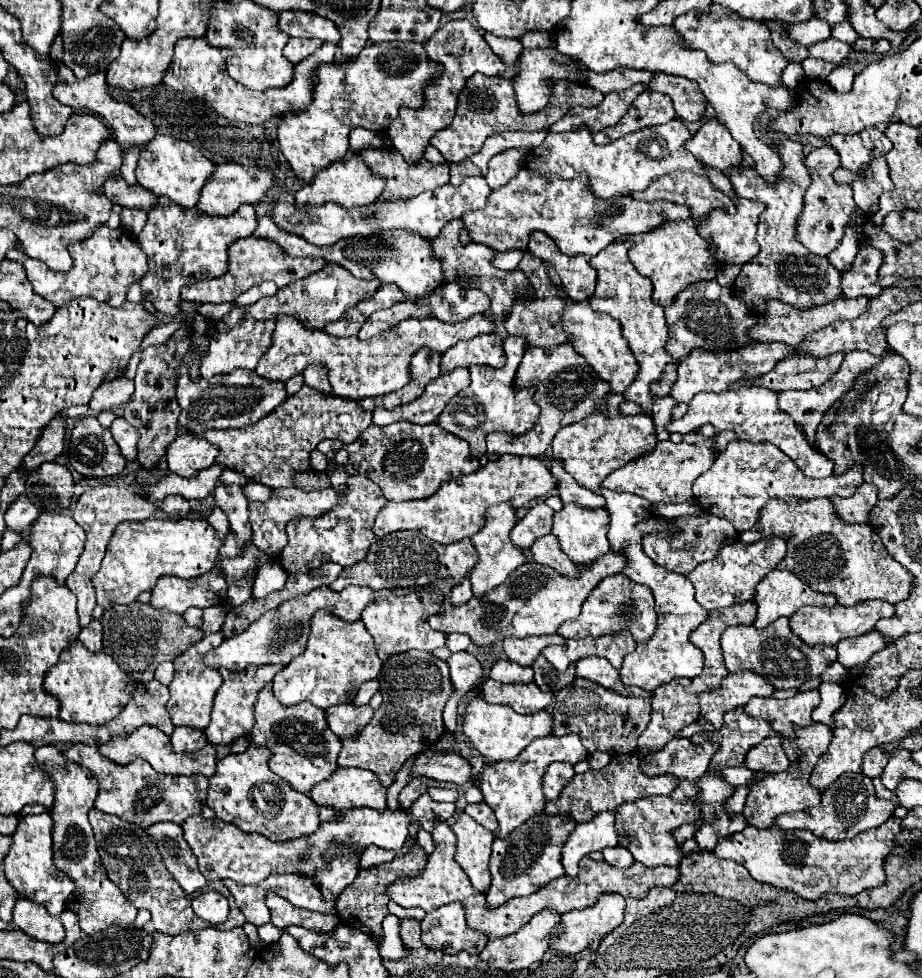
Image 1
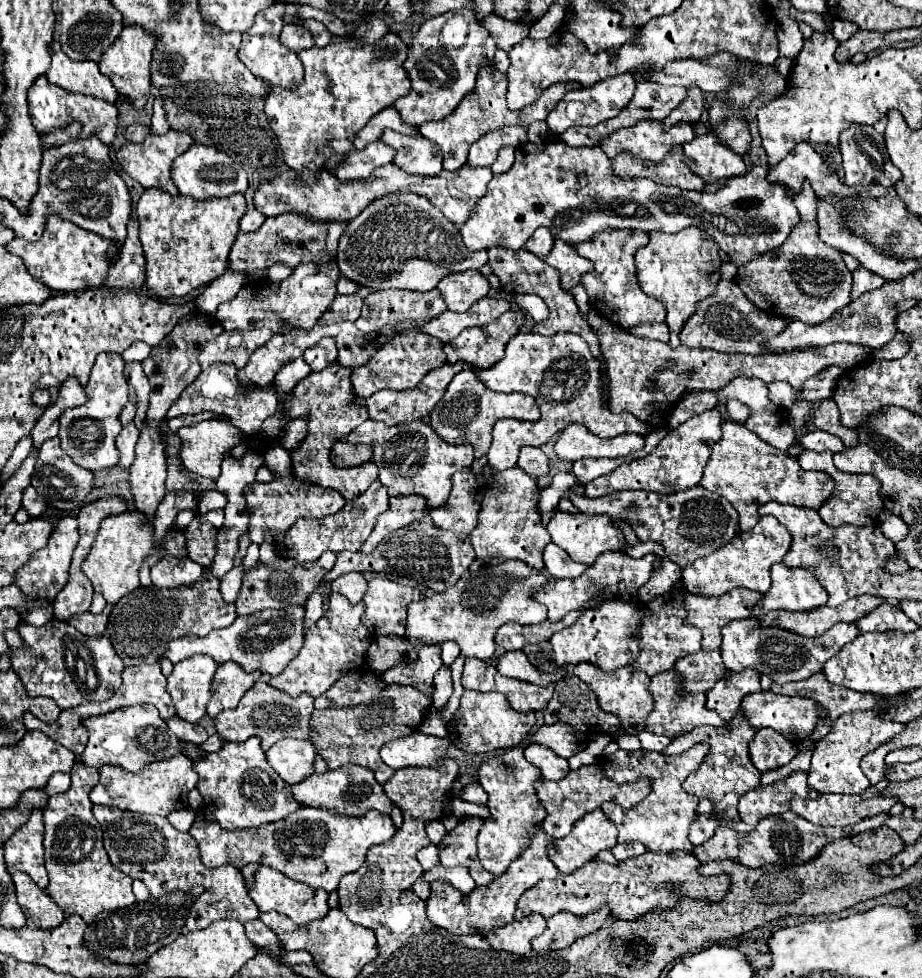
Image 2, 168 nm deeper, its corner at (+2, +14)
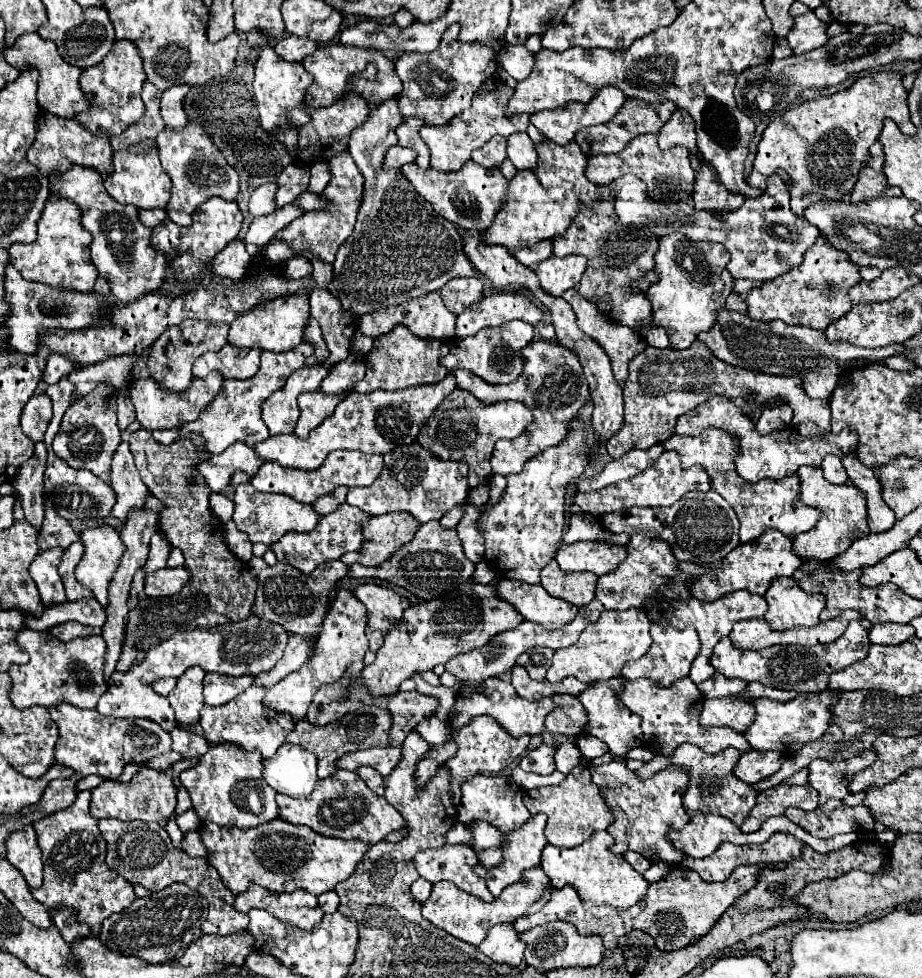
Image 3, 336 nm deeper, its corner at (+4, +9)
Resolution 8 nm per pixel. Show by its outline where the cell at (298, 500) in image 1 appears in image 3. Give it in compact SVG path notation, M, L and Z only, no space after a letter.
M238 484L236 486L236 496L234 496L234 524L238 526L238 530L246 532L250 542L264 542L268 546L272 546L280 536L284 536L290 530L296 532L310 532L318 518L316 512L312 510L312 506L304 506L300 502L296 502L294 498L282 496L282 494L264 494L252 488L252 484Z

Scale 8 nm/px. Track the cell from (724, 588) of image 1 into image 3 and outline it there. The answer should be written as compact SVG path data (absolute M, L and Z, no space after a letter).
M766 530L758 540L736 546L720 564L712 564L708 574L692 584L692 596L702 602L714 602L720 596L736 590L748 590L752 594L764 596L774 578L792 576L800 564L800 558L792 554L792 540L778 530Z

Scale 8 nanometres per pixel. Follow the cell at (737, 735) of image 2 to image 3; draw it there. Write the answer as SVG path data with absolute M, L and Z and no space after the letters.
M680 746L680 750L676 750L674 754L670 754L668 758L664 756L656 756L650 762L646 762L640 770L636 770L636 776L640 780L650 778L652 774L666 770L668 764L670 766L678 766L682 770L688 772L688 790L686 790L686 798L682 800L684 810L694 816L696 812L702 814L718 814L718 816L726 816L730 818L736 826L742 826L742 822L748 818L754 802L756 802L756 790L752 790L750 784L740 782L738 778L732 778L732 766L736 766L740 758L738 750L724 750L720 754L708 756L702 750L696 750L696 746Z

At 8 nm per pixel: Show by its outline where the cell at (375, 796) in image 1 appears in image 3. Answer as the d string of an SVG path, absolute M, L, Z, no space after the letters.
M336 770L336 772L338 776L336 778L332 776L330 784L332 784L332 792L342 790L340 798L330 798L324 804L310 804L310 796L292 798L284 794L276 794L278 818L290 824L304 824L322 836L332 836L342 840L362 840L368 846L374 846L376 842L384 840L386 834L394 830L406 828L404 818L394 810L394 806L390 806L378 794L368 790L368 786L364 786L364 780L358 778L356 772L346 772L346 770Z

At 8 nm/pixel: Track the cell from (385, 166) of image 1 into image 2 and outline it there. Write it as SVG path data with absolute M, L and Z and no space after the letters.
M384 131L380 141L396 151L392 163L406 173L438 175L444 169L440 147L422 135L408 137L396 131Z

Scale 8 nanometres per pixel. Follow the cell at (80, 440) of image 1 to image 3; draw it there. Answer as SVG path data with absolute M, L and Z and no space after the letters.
M100 384L94 392L86 394L68 408L52 448L62 460L68 462L70 468L90 470L92 474L100 476L110 472L110 460L120 442L122 438L116 424L116 390L106 384Z

